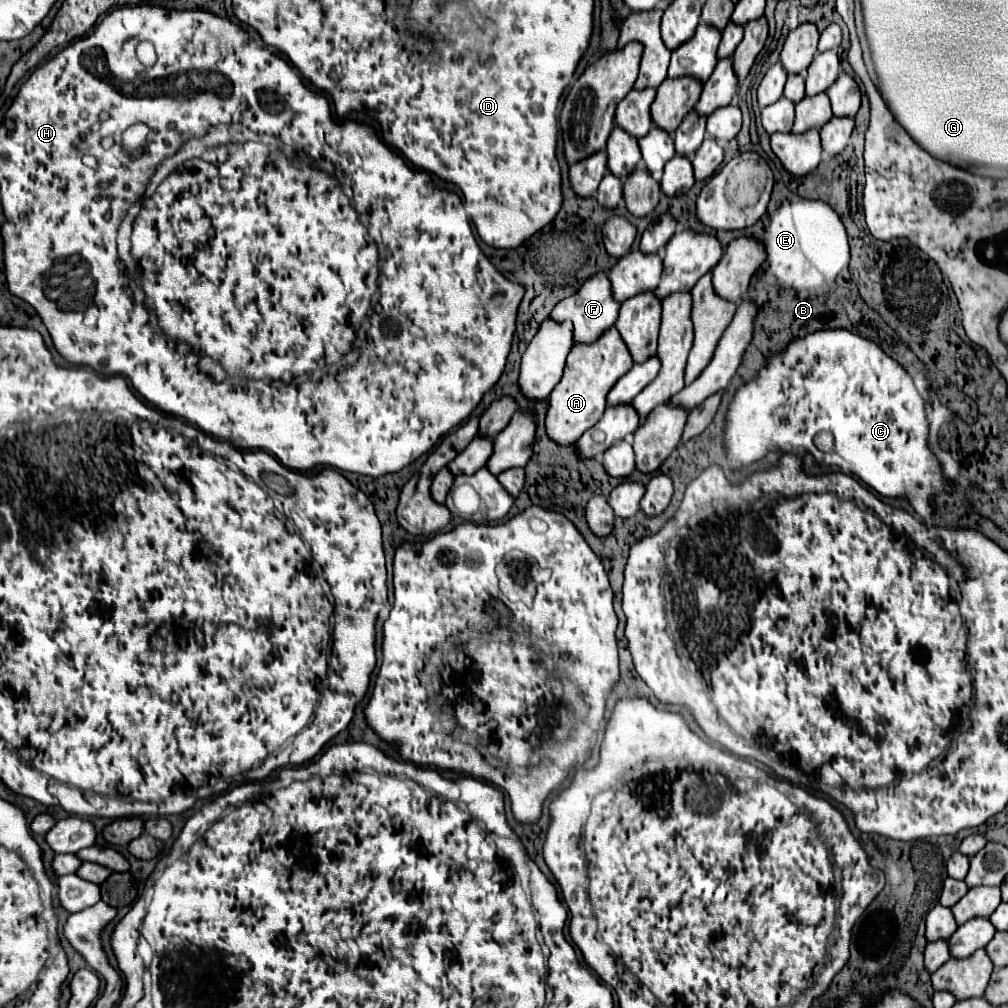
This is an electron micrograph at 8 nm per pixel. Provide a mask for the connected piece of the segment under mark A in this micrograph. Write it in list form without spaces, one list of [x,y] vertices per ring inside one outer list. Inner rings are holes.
[[[608,329],[598,341],[590,345],[574,345],[568,353],[564,375],[548,399],[546,411],[546,435],[560,447],[568,447],[582,437],[592,425],[596,425],[606,409],[606,395],[614,383],[632,367],[630,353],[616,331]]]

